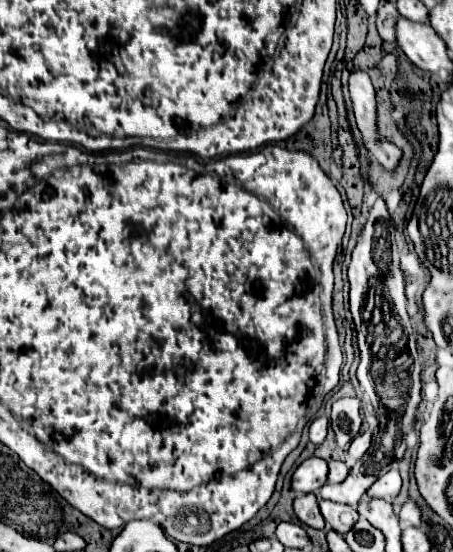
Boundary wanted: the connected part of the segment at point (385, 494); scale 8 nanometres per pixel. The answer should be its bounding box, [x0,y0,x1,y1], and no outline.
[367,469,401,501]

